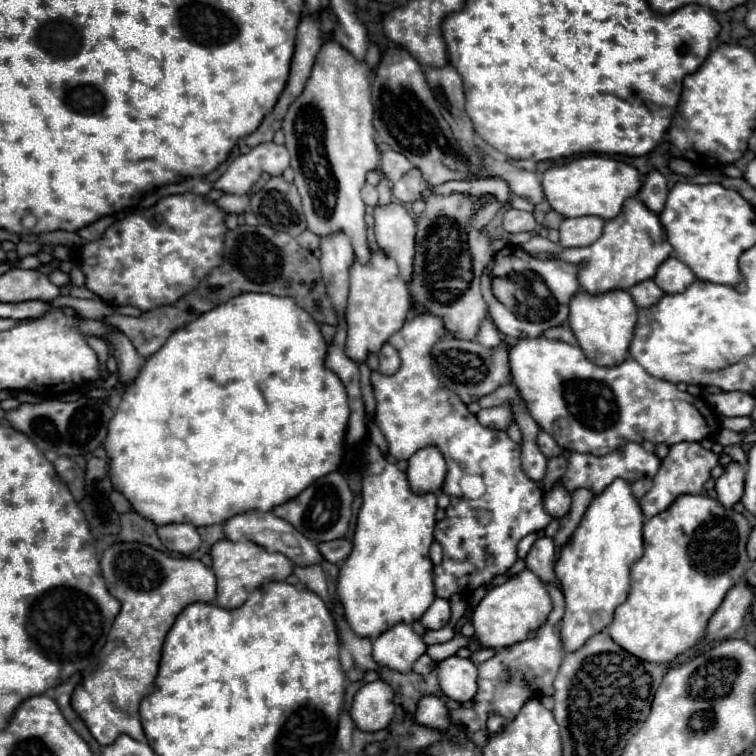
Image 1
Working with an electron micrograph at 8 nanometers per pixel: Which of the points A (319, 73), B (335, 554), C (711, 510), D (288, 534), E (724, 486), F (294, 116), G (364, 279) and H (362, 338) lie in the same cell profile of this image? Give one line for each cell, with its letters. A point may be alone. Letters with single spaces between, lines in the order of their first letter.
A F
B
C
D
E
G H

